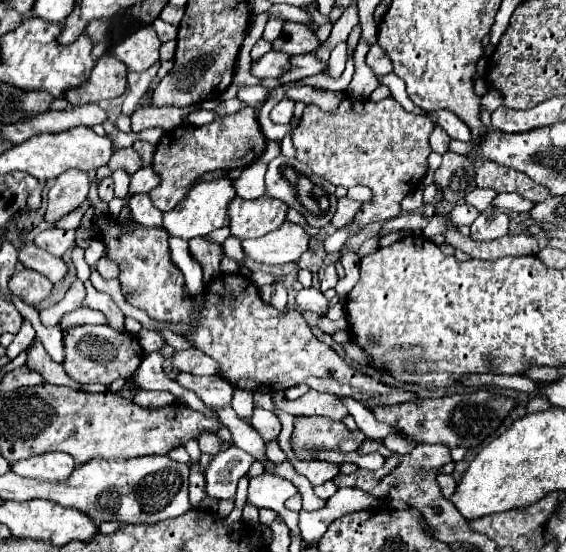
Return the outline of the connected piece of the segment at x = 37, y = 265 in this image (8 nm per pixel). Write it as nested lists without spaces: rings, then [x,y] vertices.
[[[34,242],[32,244],[24,244],[18,252],[18,260],[22,266],[32,268],[44,276],[48,276],[52,282],[58,282],[64,278],[66,274],[66,264],[62,262],[62,258],[56,258],[52,254],[48,254],[46,250],[38,248]]]

